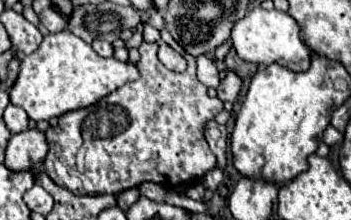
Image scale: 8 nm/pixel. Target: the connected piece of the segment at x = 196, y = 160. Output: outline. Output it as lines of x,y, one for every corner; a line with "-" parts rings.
162,30
162,40
172,46
178,54
182,54
188,62
188,68
178,74
168,70
157,57
158,44
144,42
139,47
140,60
136,64
140,78
134,82
126,82
124,86
116,88
112,94
102,98
96,104
96,116
94,106
68,112
60,116
58,128
48,128
44,132
50,146
58,146
60,162
66,164
68,174
80,178
82,186
78,194
112,194
126,188
138,188
144,182
156,182
164,188
182,188
192,186
196,180
200,180
206,172
216,168
216,156
206,144
204,138
204,126
208,120
212,120
224,106
218,98
208,96
208,88
196,78
196,58
188,56
176,40
168,34
168,30

